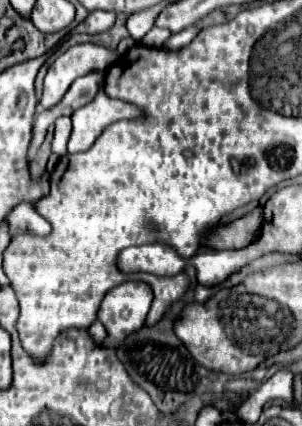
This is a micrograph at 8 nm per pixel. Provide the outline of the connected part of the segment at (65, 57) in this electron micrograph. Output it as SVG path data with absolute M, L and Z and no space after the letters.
M77 44L69 48L51 64L45 76L41 106L55 106L75 78L85 76L89 70L108 70L117 60L116 50L107 50L103 46Z

